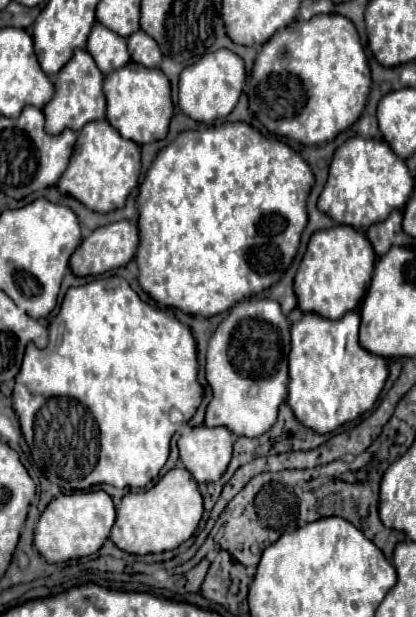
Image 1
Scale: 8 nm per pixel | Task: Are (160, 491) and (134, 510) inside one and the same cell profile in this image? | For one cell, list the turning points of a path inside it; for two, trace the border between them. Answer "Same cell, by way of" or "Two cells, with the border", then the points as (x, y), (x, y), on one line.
Same cell, by way of (148, 504)

